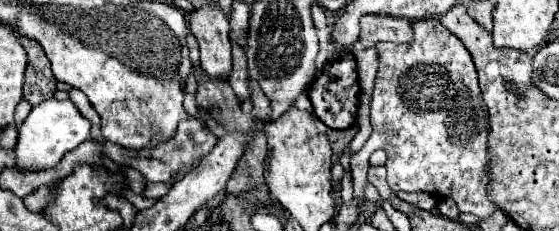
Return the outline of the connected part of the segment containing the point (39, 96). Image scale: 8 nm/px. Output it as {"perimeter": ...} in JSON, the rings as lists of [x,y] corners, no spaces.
{"perimeter":[[[18,31],[16,37],[28,53],[28,65],[24,73],[24,99],[28,99],[32,105],[38,105],[52,97],[52,81],[56,79],[52,75],[50,61],[46,59],[40,43],[20,35]]]}

